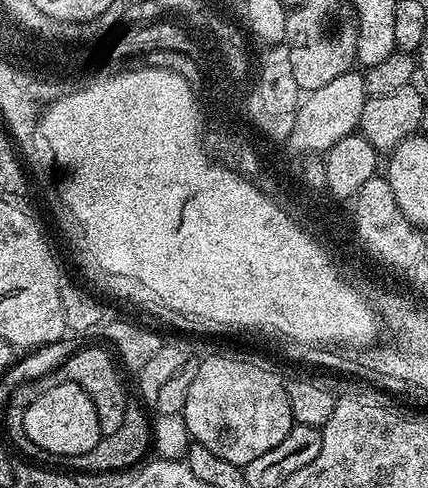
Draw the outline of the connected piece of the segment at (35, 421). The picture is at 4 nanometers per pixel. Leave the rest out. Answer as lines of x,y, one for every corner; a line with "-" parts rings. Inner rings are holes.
72,382
57,384
33,400
33,404
25,408
23,431
38,447
59,456
81,456
96,447
101,437
93,400
85,388

